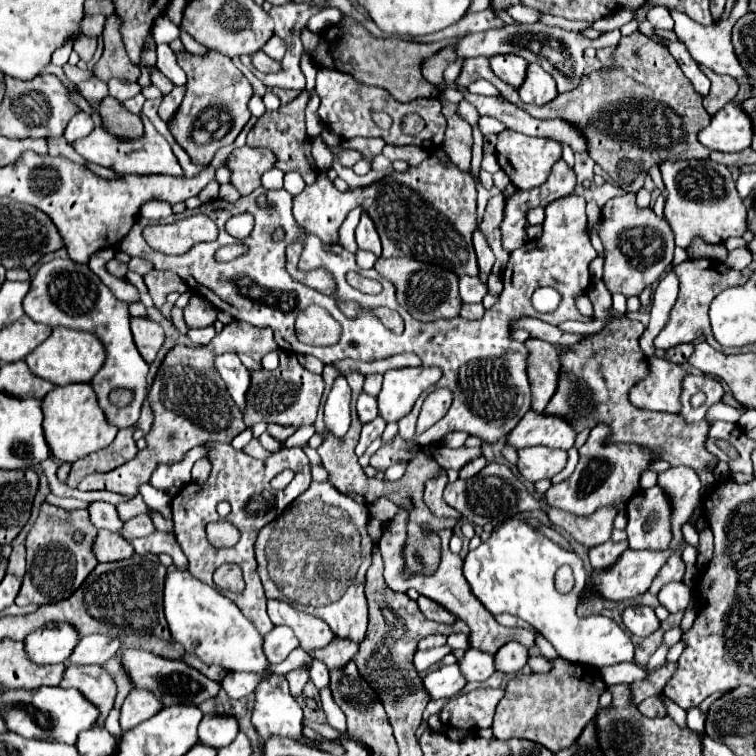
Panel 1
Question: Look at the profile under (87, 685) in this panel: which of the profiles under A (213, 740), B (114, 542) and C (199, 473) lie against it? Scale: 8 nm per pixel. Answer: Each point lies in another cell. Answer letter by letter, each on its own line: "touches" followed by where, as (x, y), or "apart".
A: apart
B: apart
C: apart

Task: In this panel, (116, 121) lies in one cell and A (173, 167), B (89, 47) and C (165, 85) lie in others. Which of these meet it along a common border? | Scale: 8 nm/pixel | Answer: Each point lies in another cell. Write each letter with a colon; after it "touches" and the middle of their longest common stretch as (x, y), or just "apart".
A: touches (128, 137)
B: apart
C: apart

